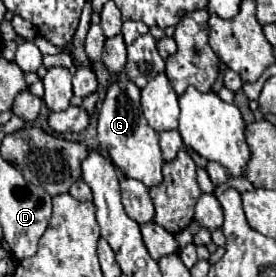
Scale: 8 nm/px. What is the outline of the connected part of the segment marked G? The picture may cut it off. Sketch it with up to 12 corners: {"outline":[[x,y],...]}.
{"outline":[[125,72],[107,88],[97,138],[129,178],[161,184],[159,134]]}

